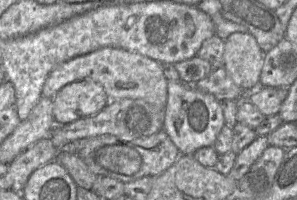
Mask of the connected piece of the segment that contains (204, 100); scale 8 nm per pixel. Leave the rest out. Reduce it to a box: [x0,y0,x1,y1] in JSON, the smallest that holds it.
[163,81,224,155]

